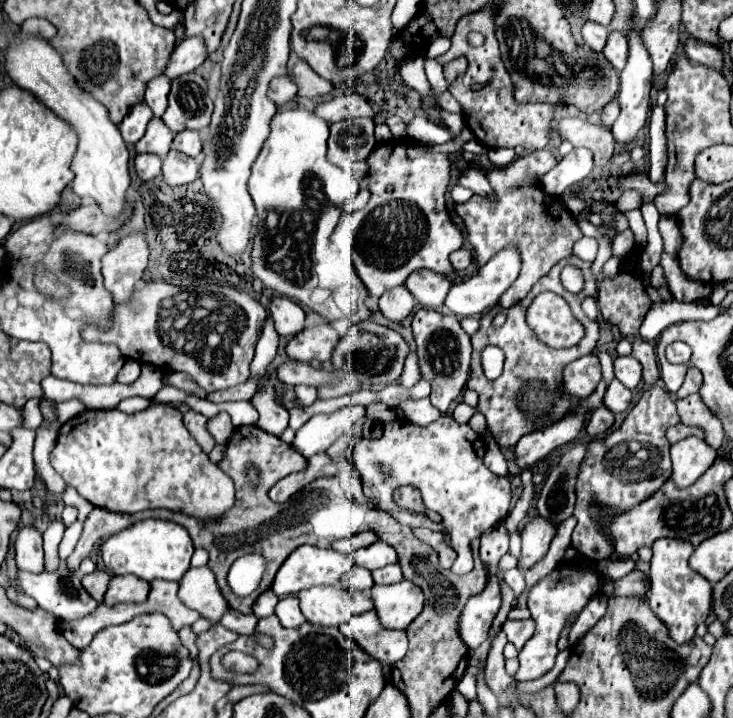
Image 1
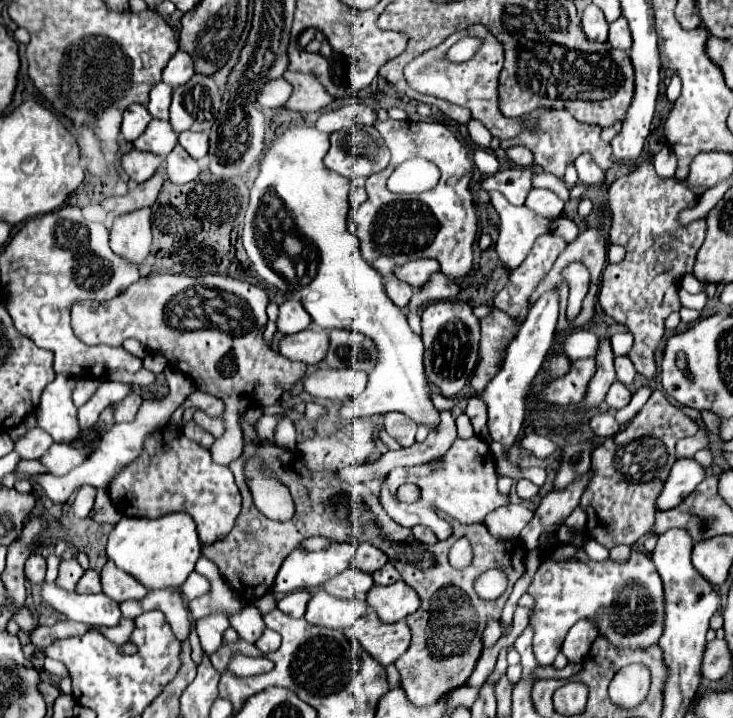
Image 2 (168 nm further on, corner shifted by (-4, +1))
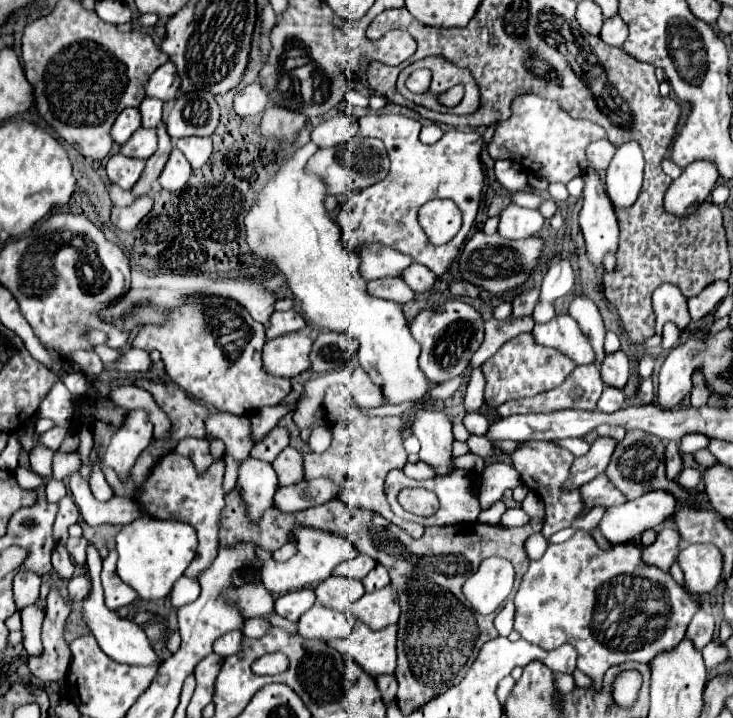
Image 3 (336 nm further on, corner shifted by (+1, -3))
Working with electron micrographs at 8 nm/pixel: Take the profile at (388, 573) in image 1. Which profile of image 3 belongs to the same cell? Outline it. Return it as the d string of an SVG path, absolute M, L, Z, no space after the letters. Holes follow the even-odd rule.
M377 564L375 570L371 570L371 572L363 578L363 586L365 586L367 592L381 590L381 588L385 588L387 584L389 584L389 574L387 574L387 570L385 570L381 564Z

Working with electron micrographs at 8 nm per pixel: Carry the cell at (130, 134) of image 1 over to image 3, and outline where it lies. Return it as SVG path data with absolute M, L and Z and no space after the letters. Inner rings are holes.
M125 108L115 120L115 124L111 128L111 136L117 144L125 144L139 126L141 126L139 110L137 108Z

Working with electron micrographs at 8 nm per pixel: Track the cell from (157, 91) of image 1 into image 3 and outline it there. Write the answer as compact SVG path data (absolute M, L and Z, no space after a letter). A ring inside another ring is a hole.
M145 98L139 106L141 116L143 116L143 126L145 128L157 128L163 120L163 102L159 98Z

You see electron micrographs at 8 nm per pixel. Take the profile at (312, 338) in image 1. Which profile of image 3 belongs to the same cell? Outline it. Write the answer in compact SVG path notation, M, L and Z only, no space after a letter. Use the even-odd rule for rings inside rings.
M291 332L275 340L267 340L263 348L265 370L275 376L287 376L287 378L293 378L309 370L311 346L313 346L313 340L299 332Z

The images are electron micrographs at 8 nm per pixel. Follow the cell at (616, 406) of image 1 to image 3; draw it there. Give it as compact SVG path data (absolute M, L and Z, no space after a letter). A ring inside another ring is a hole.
M607 386L607 388L603 390L599 402L597 402L597 408L603 410L603 412L615 412L615 410L619 410L623 404L625 404L625 394L623 394L623 390L619 390L619 388L609 388L609 386Z

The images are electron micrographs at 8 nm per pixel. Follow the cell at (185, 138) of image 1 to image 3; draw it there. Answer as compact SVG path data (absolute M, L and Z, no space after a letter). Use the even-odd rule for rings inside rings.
M189 136L189 138L181 138L177 142L177 148L185 154L185 158L189 160L189 164L193 168L201 168L209 156L211 156L211 138L199 138L199 136Z

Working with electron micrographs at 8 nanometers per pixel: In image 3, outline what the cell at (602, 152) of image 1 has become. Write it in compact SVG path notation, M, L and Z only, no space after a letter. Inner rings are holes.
M533 94L515 98L511 110L511 118L497 126L493 142L487 148L491 158L519 162L527 172L537 172L549 182L567 184L571 178L583 174L589 168L587 146L593 140L605 138L605 130L601 126L587 120L573 120L557 102L543 100Z

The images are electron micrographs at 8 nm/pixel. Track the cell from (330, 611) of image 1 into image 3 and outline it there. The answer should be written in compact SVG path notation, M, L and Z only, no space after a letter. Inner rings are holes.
M313 604L297 622L299 634L305 638L347 638L355 626L355 616L351 612L337 612L319 604Z

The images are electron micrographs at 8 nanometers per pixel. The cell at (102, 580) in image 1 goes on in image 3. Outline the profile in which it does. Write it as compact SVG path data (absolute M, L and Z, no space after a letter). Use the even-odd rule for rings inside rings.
M89 576L71 578L71 582L69 582L69 600L81 602L83 598L87 598L89 590L91 590L91 580L89 580Z

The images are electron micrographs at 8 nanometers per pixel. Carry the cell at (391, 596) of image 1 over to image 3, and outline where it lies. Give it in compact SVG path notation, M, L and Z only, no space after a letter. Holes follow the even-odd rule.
M389 584L383 590L363 594L353 606L351 612L357 620L367 624L371 630L381 630L383 626L397 624L399 620L399 598L395 588Z

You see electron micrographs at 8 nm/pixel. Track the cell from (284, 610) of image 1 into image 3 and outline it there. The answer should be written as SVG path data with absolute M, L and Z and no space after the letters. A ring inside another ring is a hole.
M303 588L279 596L275 600L275 612L295 624L301 618L301 614L311 608L311 604L315 604L315 594L311 588Z

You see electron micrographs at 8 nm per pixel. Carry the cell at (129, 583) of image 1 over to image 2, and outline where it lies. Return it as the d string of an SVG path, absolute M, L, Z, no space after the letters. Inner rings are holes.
M112 560L106 562L100 576L102 576L102 592L116 602L140 600L148 592L136 578L132 578L130 574L116 568L116 564Z

